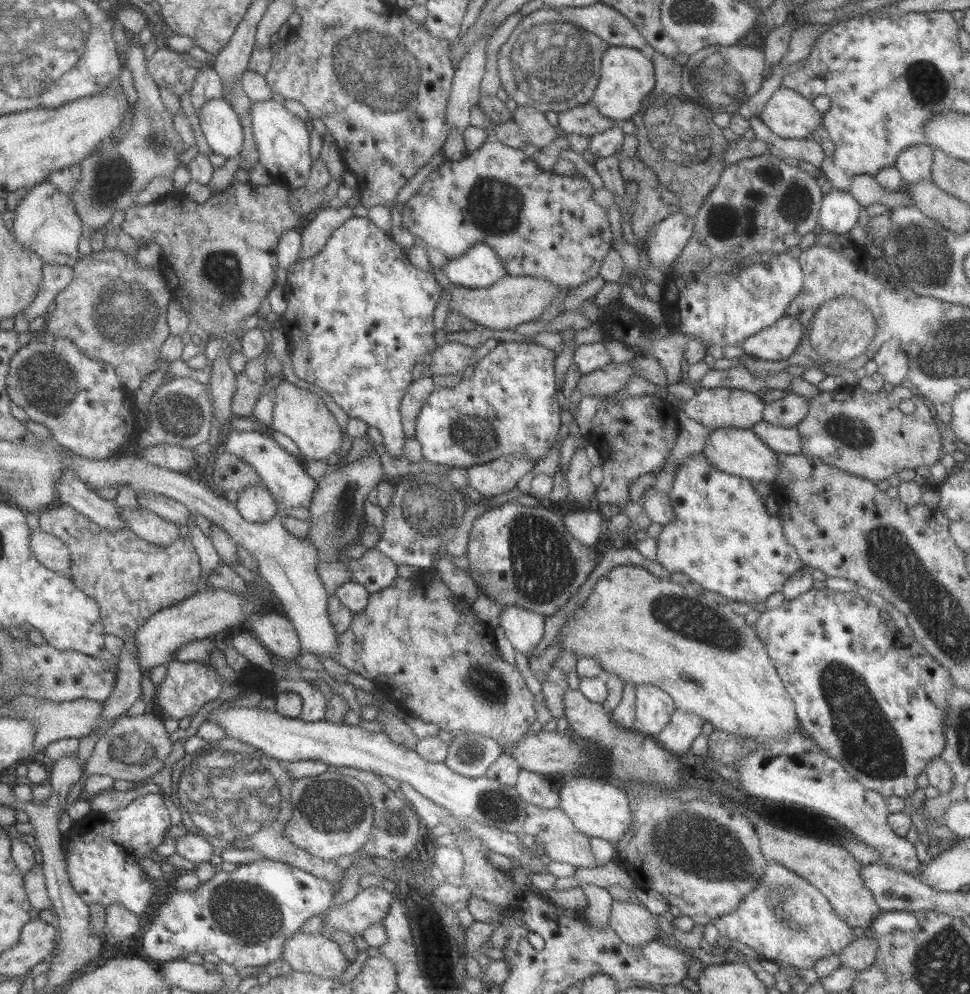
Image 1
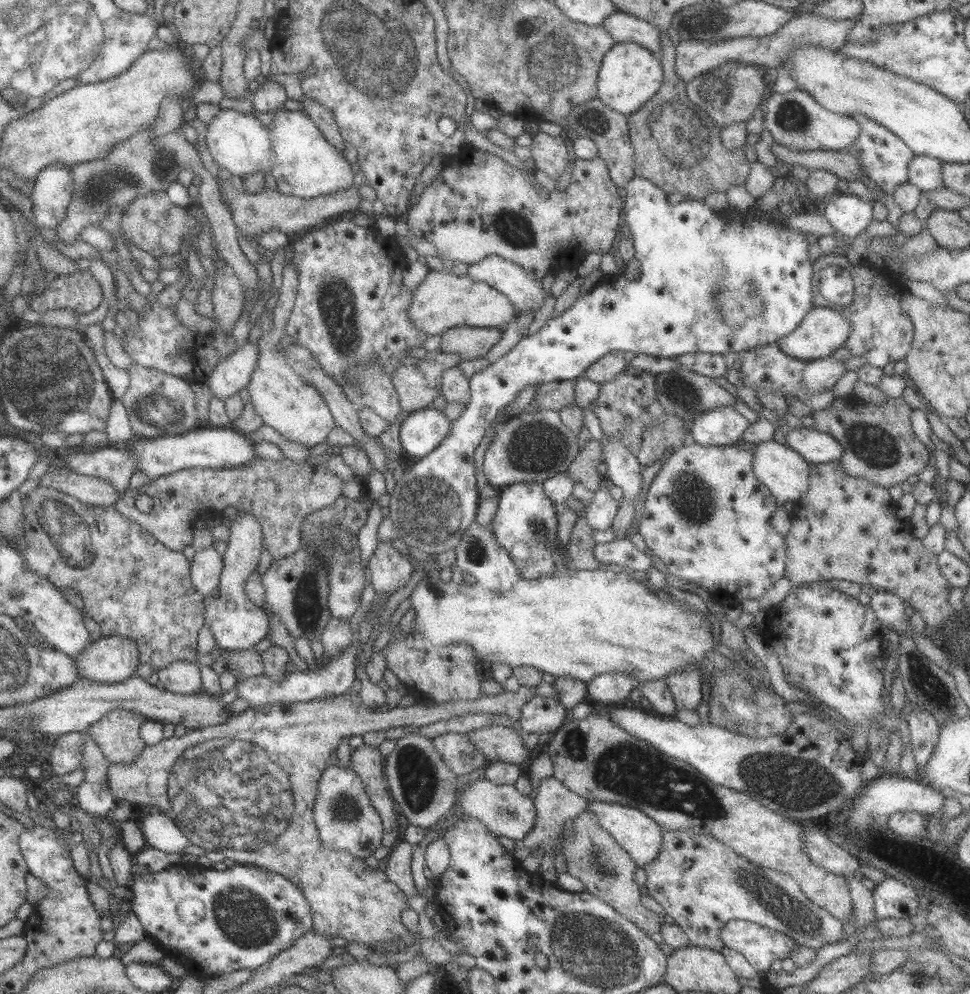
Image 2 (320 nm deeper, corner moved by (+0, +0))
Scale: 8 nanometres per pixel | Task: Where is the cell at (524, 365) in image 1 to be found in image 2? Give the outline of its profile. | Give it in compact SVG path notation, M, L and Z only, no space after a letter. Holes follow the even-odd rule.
M432 406L407 415L398 430L402 452L417 458L429 454L449 432L450 422L441 410Z

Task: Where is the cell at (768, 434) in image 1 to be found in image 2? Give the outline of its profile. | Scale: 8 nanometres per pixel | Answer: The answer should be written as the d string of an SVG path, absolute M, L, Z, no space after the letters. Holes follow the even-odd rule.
M795 427L785 434L787 434L787 446L798 452L807 462L813 464L839 462L843 454L842 446L836 438L817 429Z

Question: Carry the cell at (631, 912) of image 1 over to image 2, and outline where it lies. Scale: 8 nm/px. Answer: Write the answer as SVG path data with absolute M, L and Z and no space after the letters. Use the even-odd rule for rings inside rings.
M587 807L572 818L570 825L572 837L568 841L561 840L561 854L566 862L564 871L577 878L583 884L585 891L604 900L643 932L659 932L659 926L663 923L662 917L645 909L639 902L641 897L639 884L634 879L634 872L638 866L633 859L604 828L601 828L594 814Z

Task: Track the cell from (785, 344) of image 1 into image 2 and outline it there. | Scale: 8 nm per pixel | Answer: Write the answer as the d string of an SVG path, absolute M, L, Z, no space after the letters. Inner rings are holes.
M813 306L807 314L803 316L797 328L780 338L777 342L779 348L786 355L792 356L799 360L812 361L826 356L831 356L837 348L841 348L842 344L847 340L851 332L850 322L843 317L840 309L835 307L823 308L823 306Z

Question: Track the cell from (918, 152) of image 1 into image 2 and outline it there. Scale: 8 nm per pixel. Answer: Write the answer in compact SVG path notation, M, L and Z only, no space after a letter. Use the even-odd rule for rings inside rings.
M914 155L907 165L907 180L920 191L943 188L941 178L941 164L937 158L924 155Z

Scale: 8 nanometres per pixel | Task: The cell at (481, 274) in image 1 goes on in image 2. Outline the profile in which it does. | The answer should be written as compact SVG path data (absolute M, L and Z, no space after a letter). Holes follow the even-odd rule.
M489 255L467 265L467 274L505 295L518 314L536 311L551 295L542 287L542 279L497 255Z

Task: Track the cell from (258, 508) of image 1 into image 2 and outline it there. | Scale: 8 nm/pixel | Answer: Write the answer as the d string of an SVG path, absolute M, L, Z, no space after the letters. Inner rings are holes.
M238 512L231 521L226 550L222 556L223 568L217 588L202 600L202 617L205 626L215 640L215 646L227 651L251 649L259 640L265 639L267 615L261 607L255 606L243 592L247 577L256 571L263 541L261 527L253 516Z

